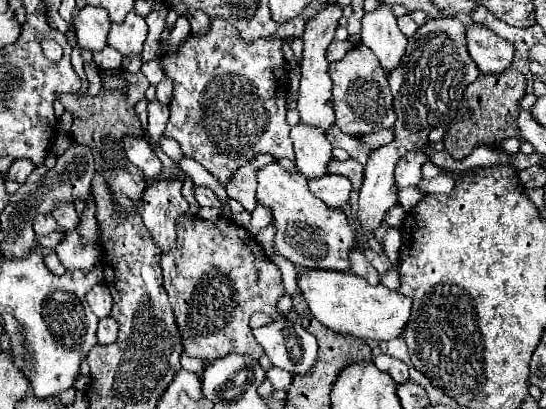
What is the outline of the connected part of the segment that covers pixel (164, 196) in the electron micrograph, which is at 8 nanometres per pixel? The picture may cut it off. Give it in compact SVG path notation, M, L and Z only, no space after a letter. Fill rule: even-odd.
M151 181L143 193L143 223L161 253L175 245L175 219L189 209L181 195L181 181Z

